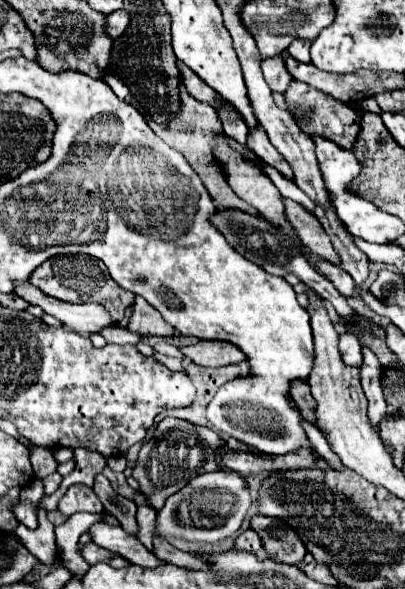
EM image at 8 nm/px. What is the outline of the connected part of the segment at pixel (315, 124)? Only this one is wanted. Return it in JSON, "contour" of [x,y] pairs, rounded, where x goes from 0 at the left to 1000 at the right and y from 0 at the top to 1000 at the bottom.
{"contour":[[[723,139],[723,146],[714,146],[714,153],[704,156],[704,170],[719,187],[723,187],[723,180],[743,180],[753,187],[768,187],[768,197],[748,200],[738,207],[743,221],[753,221],[758,228],[768,228],[768,224],[802,228],[807,234],[822,234],[822,241],[832,241],[842,251],[857,251],[857,255],[872,251],[872,244],[886,231],[886,221],[891,221],[891,194],[877,190],[862,177],[847,177],[847,173],[827,170],[822,163],[798,160],[788,153],[773,153],[768,146],[753,146],[743,139]]]}

